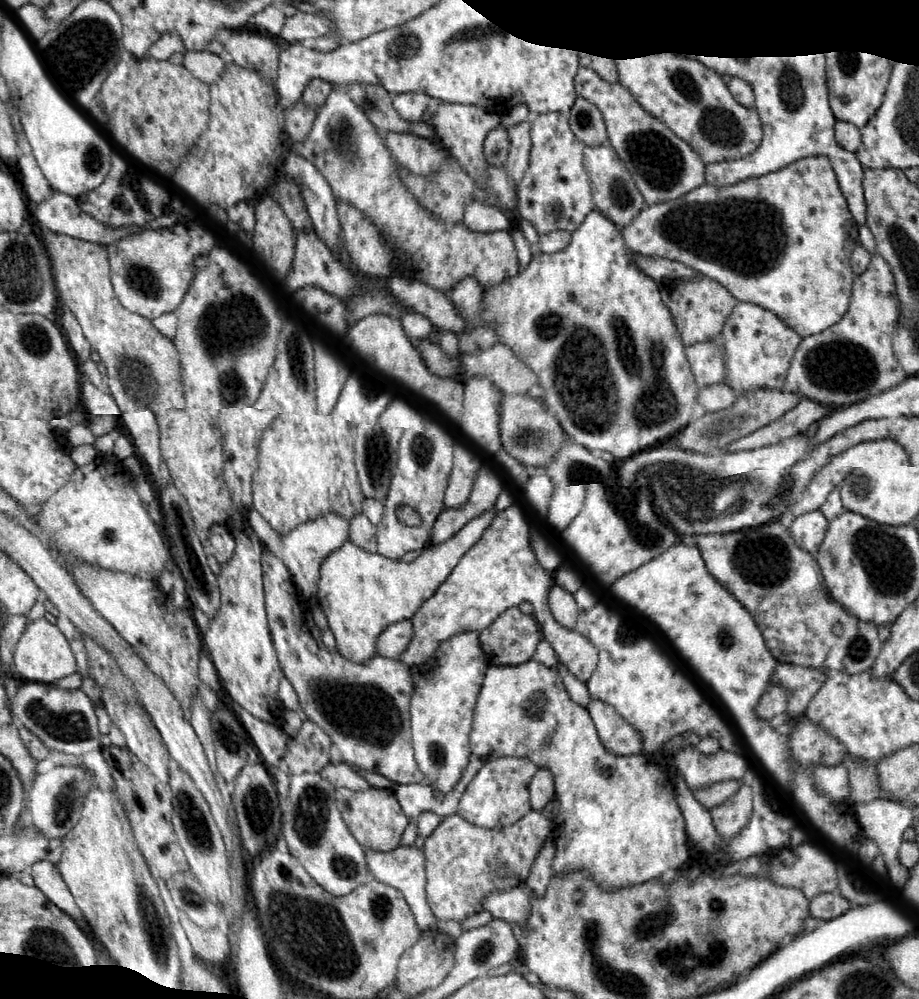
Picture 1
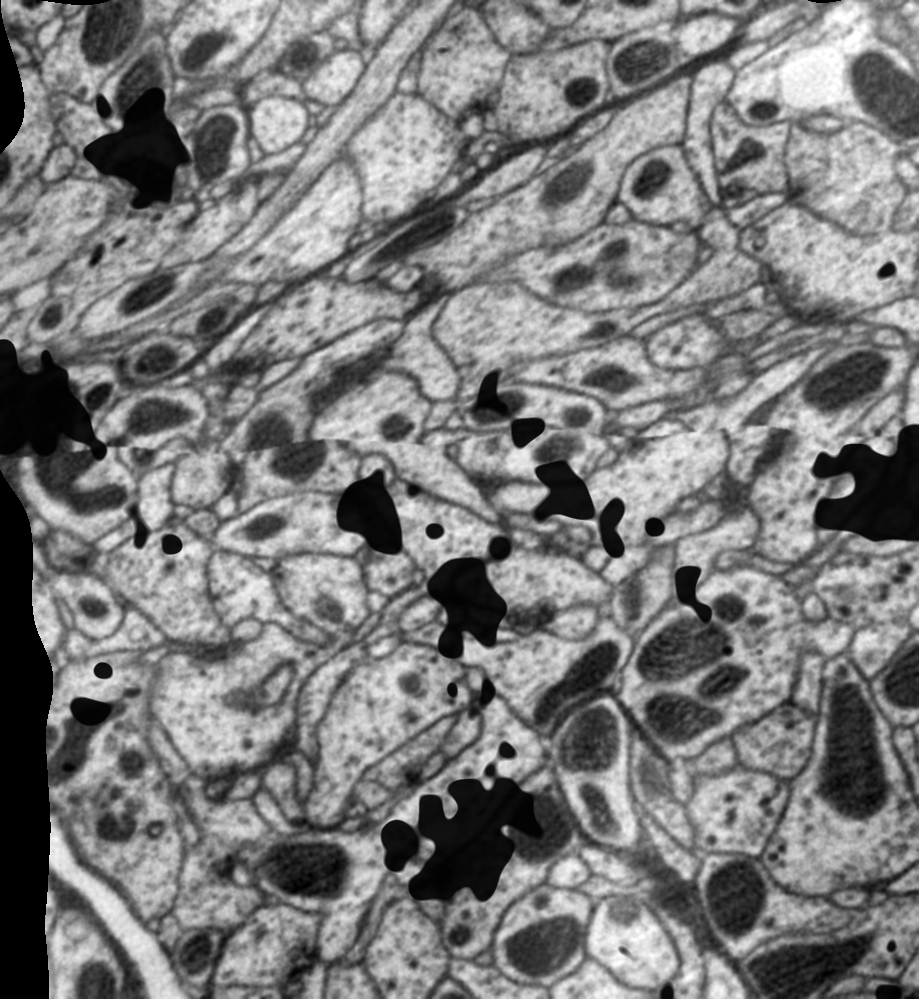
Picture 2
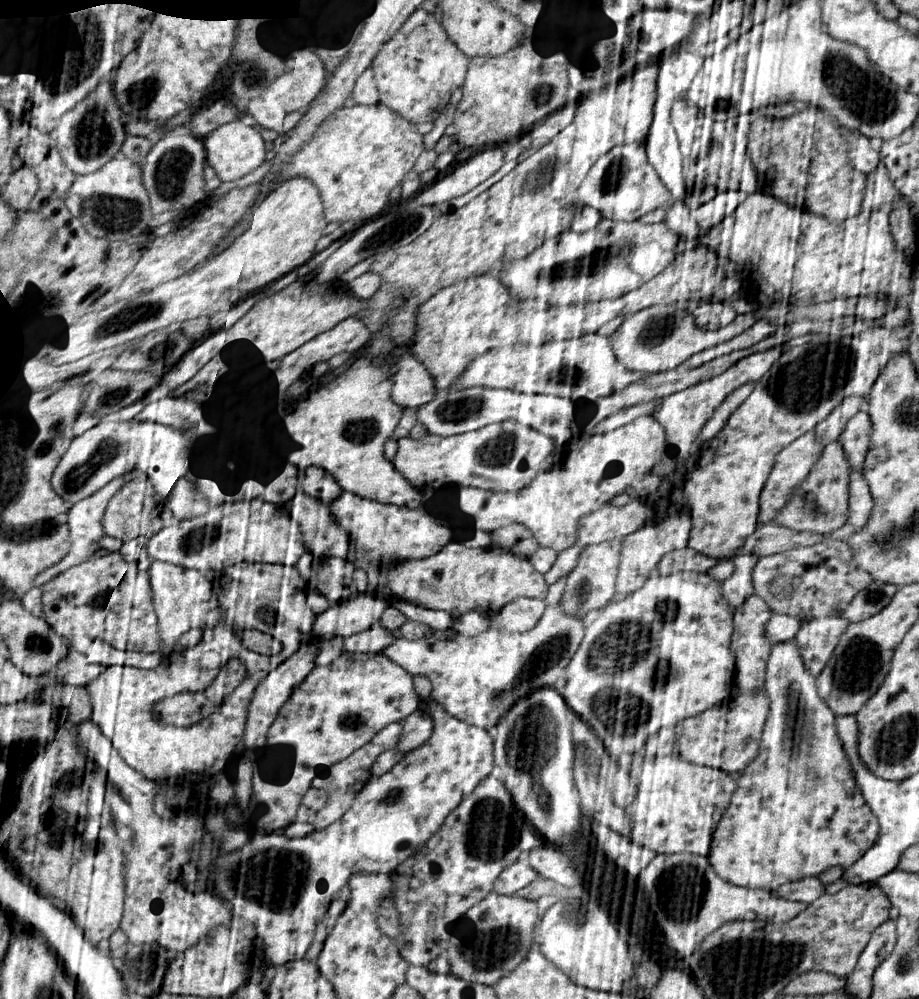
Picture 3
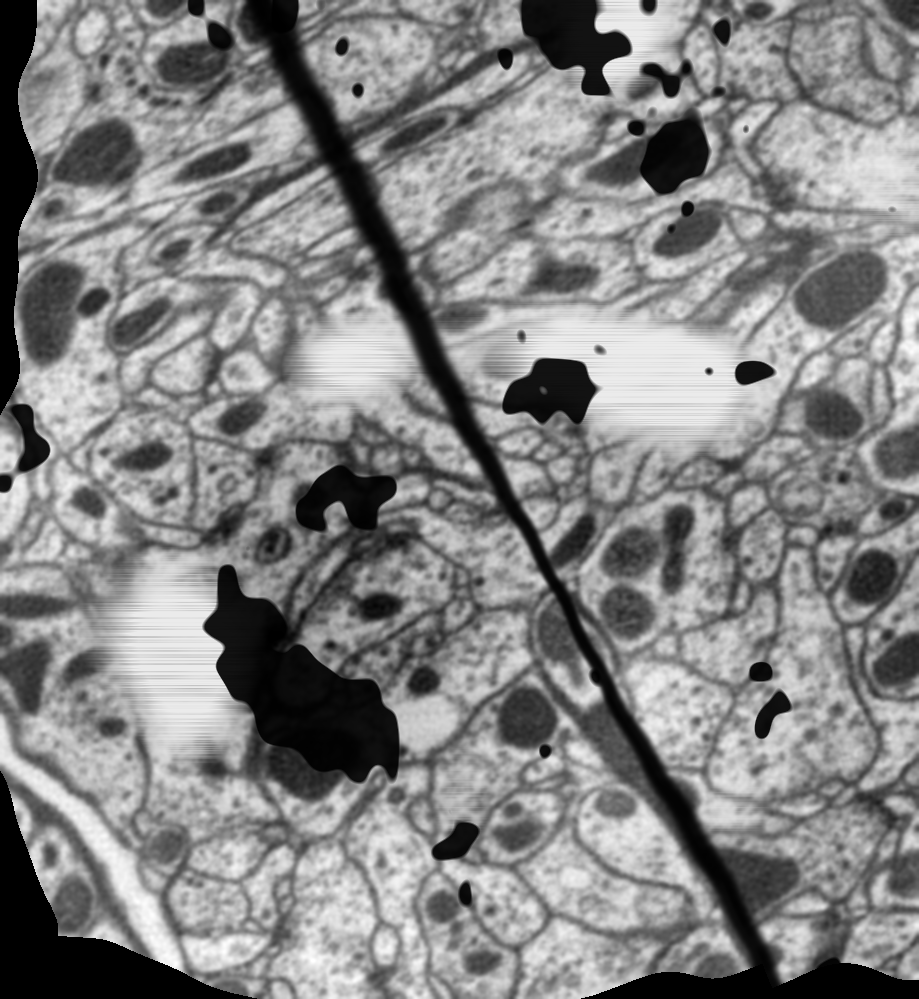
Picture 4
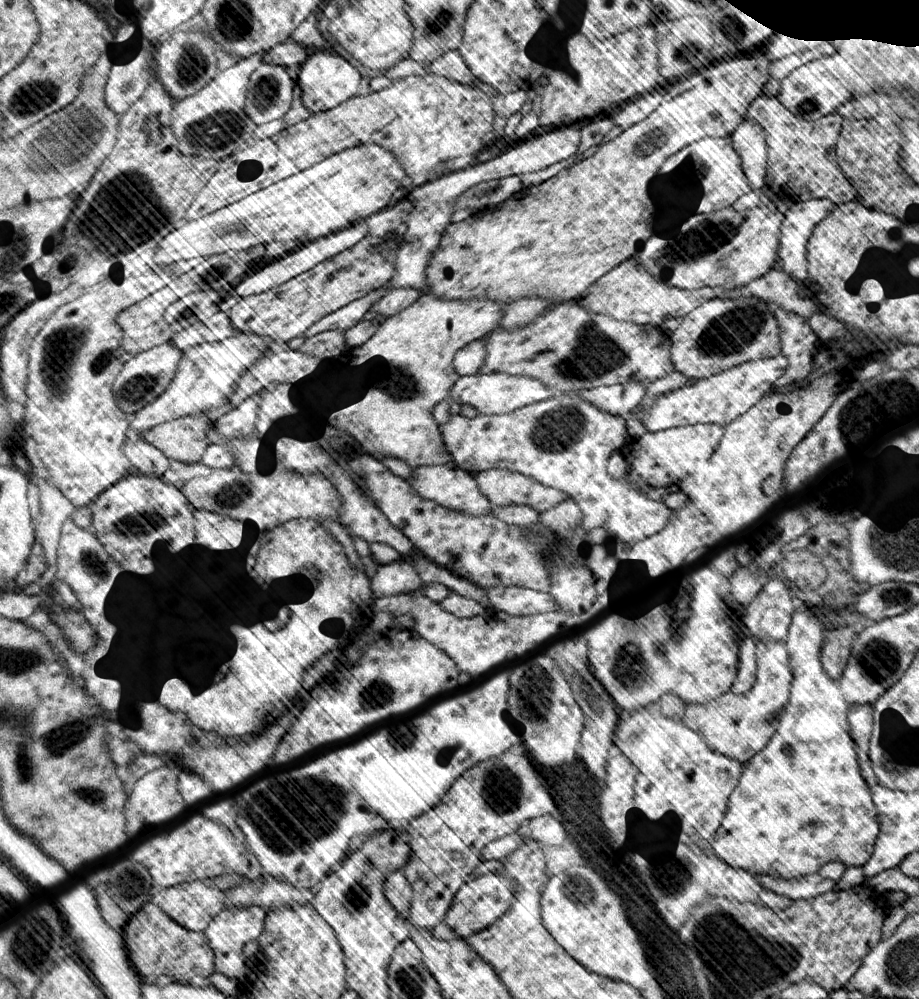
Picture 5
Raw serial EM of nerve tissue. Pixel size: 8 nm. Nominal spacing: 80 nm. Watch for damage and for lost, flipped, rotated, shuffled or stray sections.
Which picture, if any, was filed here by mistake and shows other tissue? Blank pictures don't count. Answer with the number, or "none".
none

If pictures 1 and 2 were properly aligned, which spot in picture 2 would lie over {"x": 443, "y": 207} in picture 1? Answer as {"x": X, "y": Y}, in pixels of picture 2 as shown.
{"x": 835, "y": 484}

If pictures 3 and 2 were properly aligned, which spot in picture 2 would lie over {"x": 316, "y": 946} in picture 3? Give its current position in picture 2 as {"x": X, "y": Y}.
{"x": 366, "y": 940}

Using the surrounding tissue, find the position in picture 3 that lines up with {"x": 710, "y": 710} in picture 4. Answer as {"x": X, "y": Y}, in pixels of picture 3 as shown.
{"x": 709, "y": 798}

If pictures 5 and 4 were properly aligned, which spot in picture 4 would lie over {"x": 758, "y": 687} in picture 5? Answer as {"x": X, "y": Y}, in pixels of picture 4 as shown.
{"x": 750, "y": 615}

